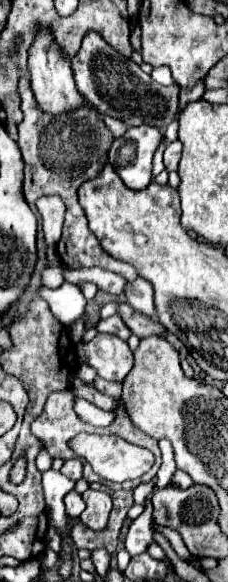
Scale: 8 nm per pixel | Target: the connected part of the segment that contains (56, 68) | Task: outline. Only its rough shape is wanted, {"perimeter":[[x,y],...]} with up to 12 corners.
{"perimeter":[[47,30],[29,50],[41,112],[83,108],[71,62]]}

